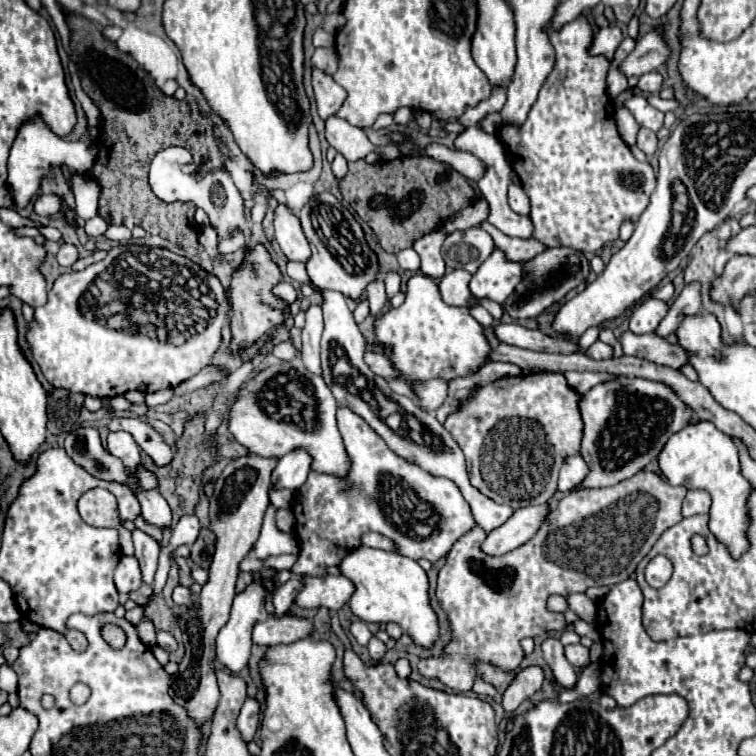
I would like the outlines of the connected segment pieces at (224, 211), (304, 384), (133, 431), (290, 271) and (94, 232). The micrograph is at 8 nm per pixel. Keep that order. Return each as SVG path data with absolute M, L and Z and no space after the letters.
M163 148L151 162L149 170L149 186L155 192L157 198L163 202L193 202L197 208L203 208L209 214L211 226L219 232L221 238L225 238L231 230L247 230L245 214L243 214L243 198L239 190L235 188L233 180L229 180L225 170L211 170L201 176L201 180L193 178L193 174L185 174L183 168L187 164L193 164L193 156L185 148Z
M291 360L253 374L251 380L239 388L227 428L251 454L281 458L295 448L307 448L313 458L313 470L345 476L349 470L349 458L337 430L335 412L337 402L325 380L311 374L301 360Z
M111 418L109 430L129 432L139 444L139 448L153 460L155 466L167 466L175 456L173 448L165 442L163 434L139 418Z
M288 261L286 265L286 271L287 274L295 281L304 283L313 289L315 289L319 294L322 293L322 290L320 290L318 287L316 287L312 281L310 280L306 267L304 264L300 262L294 262L294 261Z
M95 216L95 218L91 218L89 222L85 222L85 232L87 232L87 236L91 236L91 238L103 236L107 228L109 228L109 224L107 224L101 216Z

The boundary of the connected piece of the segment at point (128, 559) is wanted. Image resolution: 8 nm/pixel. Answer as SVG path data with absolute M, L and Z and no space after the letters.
M123 556L117 564L115 570L115 586L119 592L133 592L143 584L141 580L141 570L139 570L139 562L135 556Z

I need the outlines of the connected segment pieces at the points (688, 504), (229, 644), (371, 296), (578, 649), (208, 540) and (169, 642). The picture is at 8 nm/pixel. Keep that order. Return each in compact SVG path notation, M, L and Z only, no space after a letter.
M689 490L683 500L683 516L707 514L711 508L711 496L705 490Z
M251 582L247 584L247 588L235 596L233 600L233 608L231 608L231 618L229 622L219 630L219 636L217 636L217 642L215 642L215 654L217 654L217 662L221 662L227 670L231 670L233 674L241 672L247 662L249 662L249 656L251 656L251 630L257 622L261 620L267 620L269 614L265 612L263 608L263 602L265 602L265 588L261 586L261 582Z
M377 280L377 282L371 282L367 286L367 300L369 300L369 314L373 318L381 316L385 306L387 306L387 296L385 296L385 286L383 286L383 280Z
M571 644L565 646L565 658L575 666L575 668L585 668L589 664L589 648L583 644Z
M207 528L201 530L197 542L191 546L191 560L201 566L201 568L209 568L211 566L211 558L215 552L215 534Z
M163 630L157 632L157 646L161 646L163 650L167 650L169 654L177 650L177 642L175 642L175 638L173 638L169 632L163 632Z

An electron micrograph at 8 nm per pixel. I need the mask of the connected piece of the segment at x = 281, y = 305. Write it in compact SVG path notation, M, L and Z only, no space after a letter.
M253 246L253 250L247 252L245 264L235 272L231 280L231 302L233 302L233 310L231 310L233 344L231 348L247 348L257 338L267 336L271 330L279 328L285 322L289 306L283 300L275 298L271 292L271 288L281 280L283 280L281 272L273 264L269 252L263 246Z

